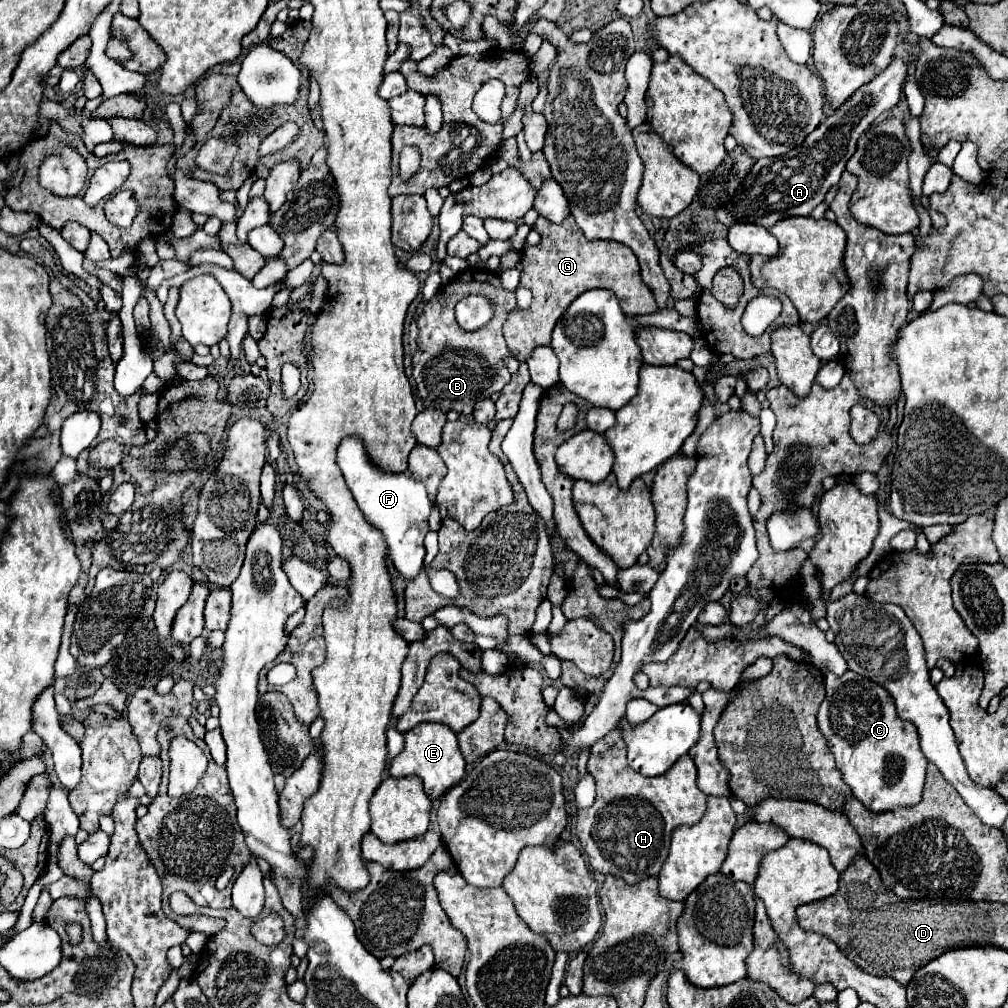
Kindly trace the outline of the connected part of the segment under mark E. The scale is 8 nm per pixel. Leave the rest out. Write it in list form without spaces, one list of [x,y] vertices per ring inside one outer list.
[[[419,723],[415,729],[405,733],[405,747],[395,759],[391,759],[387,771],[391,777],[421,777],[427,797],[439,799],[445,791],[449,791],[465,777],[465,759],[457,747],[457,735],[447,725]]]

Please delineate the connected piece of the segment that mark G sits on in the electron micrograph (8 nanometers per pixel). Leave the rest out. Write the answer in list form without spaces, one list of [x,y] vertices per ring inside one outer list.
[[[569,215],[563,223],[553,225],[551,221],[539,217],[535,229],[541,233],[539,245],[529,245],[521,251],[523,273],[519,285],[533,293],[533,301],[525,311],[509,313],[503,323],[503,335],[511,355],[517,361],[527,361],[529,353],[537,345],[551,343],[551,331],[563,311],[589,289],[609,289],[617,295],[619,305],[627,317],[647,315],[657,311],[657,303],[649,287],[641,281],[637,257],[633,251],[617,241],[589,241],[583,237],[583,231],[575,225],[575,219]]]

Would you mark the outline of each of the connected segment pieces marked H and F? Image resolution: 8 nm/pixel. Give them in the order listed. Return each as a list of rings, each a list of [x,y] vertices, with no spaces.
[[[611,731],[591,747],[587,769],[595,779],[597,797],[593,807],[579,809],[577,835],[591,867],[597,873],[615,875],[627,883],[657,877],[669,853],[673,829],[679,825],[695,825],[705,813],[707,795],[697,787],[693,759],[683,755],[663,777],[643,777],[627,765],[621,733]]]
[[[349,437],[341,441],[337,449],[337,463],[343,471],[347,487],[351,489],[359,509],[365,513],[371,525],[381,529],[389,545],[389,559],[393,561],[395,569],[401,573],[405,581],[411,581],[413,577],[417,577],[417,573],[423,567],[423,557],[425,557],[423,537],[429,531],[427,519],[433,507],[423,483],[415,481],[409,471],[393,475],[393,473],[383,473],[381,469],[377,469],[369,461],[363,441],[359,437]]]

